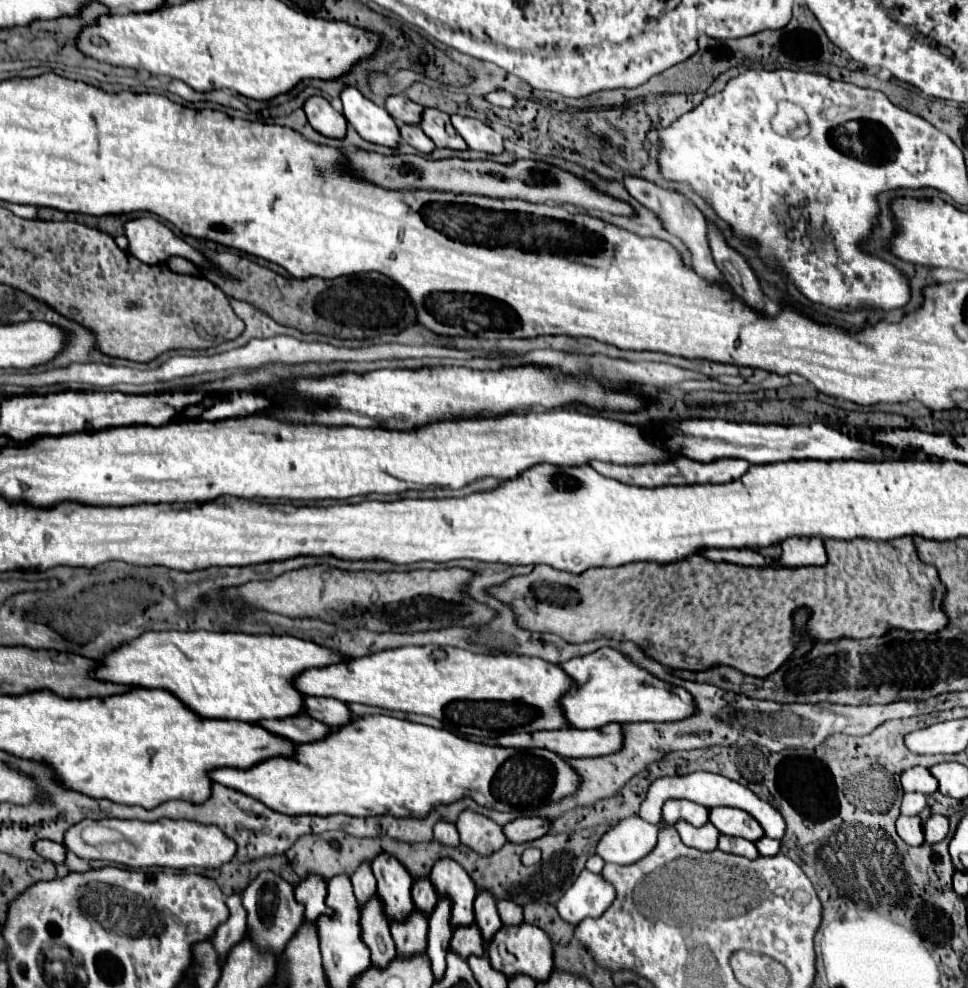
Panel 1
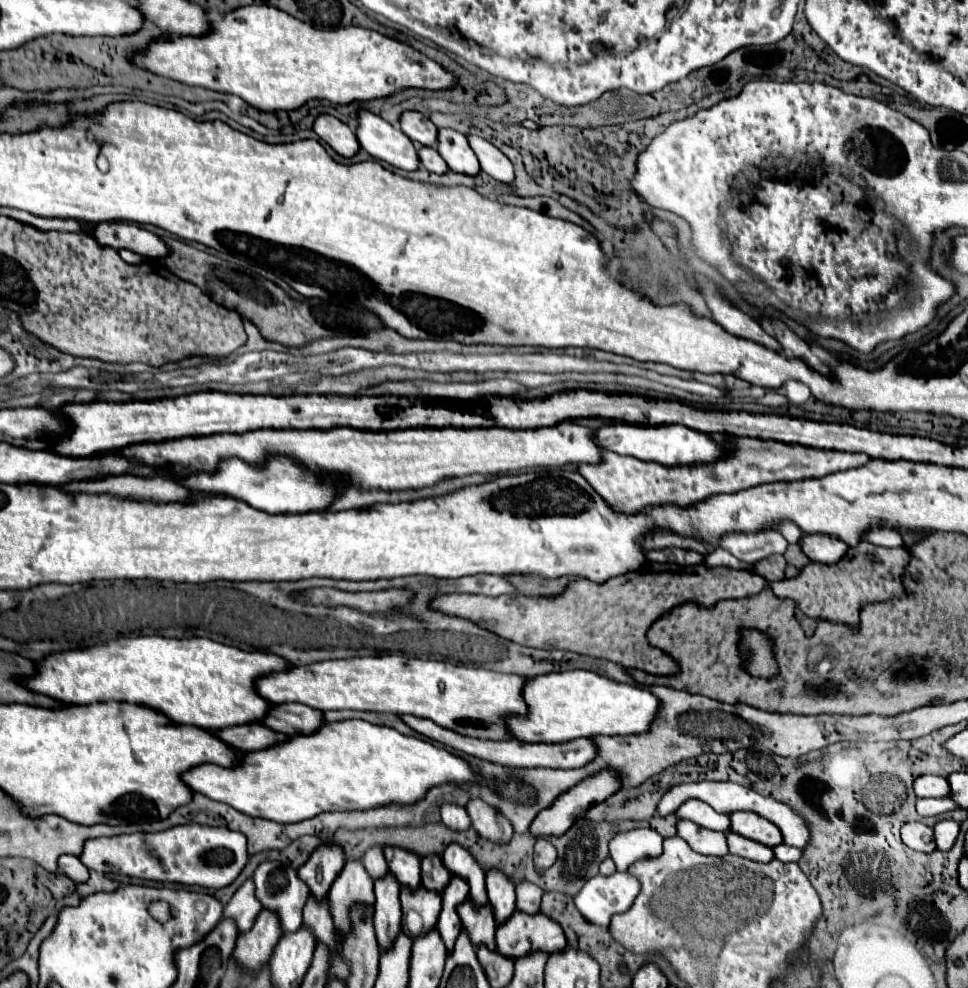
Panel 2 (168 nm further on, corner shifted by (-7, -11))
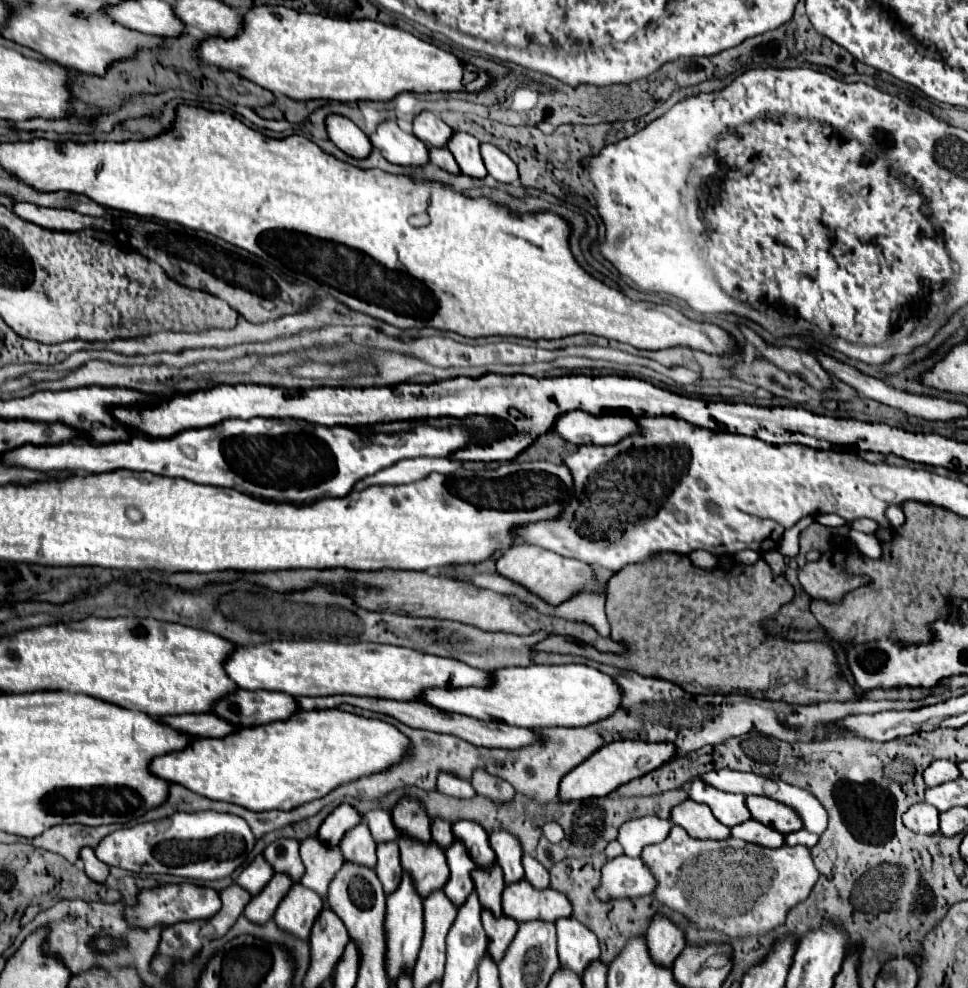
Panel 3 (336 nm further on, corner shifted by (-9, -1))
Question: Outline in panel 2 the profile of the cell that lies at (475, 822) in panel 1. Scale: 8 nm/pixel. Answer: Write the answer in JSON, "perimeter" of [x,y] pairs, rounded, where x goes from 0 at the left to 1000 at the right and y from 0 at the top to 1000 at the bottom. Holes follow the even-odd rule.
{"perimeter":[[[487,810],[482,816],[482,824],[487,828],[487,838],[493,840],[497,848],[505,848],[507,852],[524,854],[530,848],[530,838],[515,822],[507,820],[499,810]]]}

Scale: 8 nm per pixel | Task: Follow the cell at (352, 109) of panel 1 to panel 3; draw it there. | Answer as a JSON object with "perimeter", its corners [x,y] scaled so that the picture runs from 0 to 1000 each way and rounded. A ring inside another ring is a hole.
{"perimeter":[[[394,123],[383,138],[383,146],[394,152],[396,160],[412,168],[439,168],[443,164],[441,148],[427,136],[416,134],[408,123]]]}

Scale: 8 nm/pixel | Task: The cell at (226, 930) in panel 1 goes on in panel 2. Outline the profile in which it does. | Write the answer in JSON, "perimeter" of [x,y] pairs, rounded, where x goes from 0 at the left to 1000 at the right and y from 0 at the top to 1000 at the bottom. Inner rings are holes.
{"perimeter":[[[255,891],[239,909],[239,913],[232,917],[232,929],[243,931],[245,941],[247,943],[255,943],[259,941],[259,937],[263,935],[263,929],[268,927],[268,923],[272,921],[270,913],[263,909],[263,897],[261,891]]]}

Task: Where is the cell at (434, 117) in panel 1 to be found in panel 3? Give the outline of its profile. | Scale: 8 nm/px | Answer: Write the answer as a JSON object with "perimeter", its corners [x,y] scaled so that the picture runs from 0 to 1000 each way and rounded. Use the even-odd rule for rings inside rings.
{"perimeter":[[[470,134],[470,138],[462,146],[462,150],[470,158],[476,174],[487,180],[503,178],[503,172],[499,168],[497,156],[495,156],[495,148],[497,148],[497,144],[491,138],[485,138],[480,134]]]}

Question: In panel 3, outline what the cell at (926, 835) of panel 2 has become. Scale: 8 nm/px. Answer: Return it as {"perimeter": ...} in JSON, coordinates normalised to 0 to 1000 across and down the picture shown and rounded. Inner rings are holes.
{"perimeter":[[[949,812],[943,814],[935,824],[933,824],[933,834],[943,840],[943,842],[951,842],[951,844],[966,844],[970,842],[970,820]]]}

